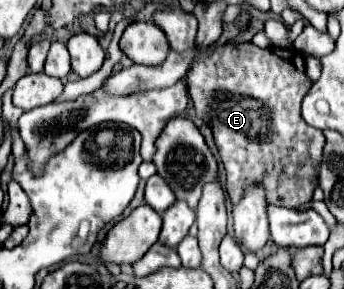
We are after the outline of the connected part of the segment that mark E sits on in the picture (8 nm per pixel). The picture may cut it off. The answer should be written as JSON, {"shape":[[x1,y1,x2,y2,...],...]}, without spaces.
{"shape":[[227,43,209,53,201,53,199,59,191,63,187,73,189,97,193,99,197,117,201,121,205,119,213,129,227,171,227,195,233,205,241,201,243,189,251,183,263,185,265,199,273,205,303,205,311,201,313,189,317,187,317,167,321,163,325,137,301,117,301,101,309,87,311,79,305,73,305,55,293,47,261,49,253,43,239,43,237,47]]}

